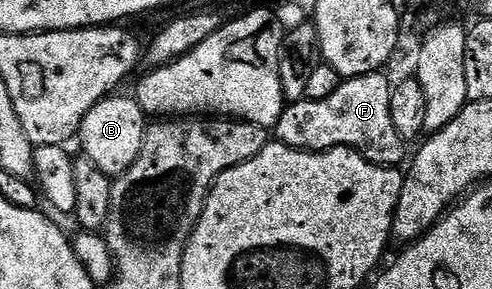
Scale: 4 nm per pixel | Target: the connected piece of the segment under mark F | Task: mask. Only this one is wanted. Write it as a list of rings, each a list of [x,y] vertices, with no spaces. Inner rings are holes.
[[[379,71],[343,80],[328,99],[299,99],[295,105],[294,102],[287,104],[276,126],[277,140],[293,149],[312,153],[323,153],[329,149],[354,149],[377,165],[401,166],[408,145],[392,123],[391,88],[391,78]]]

